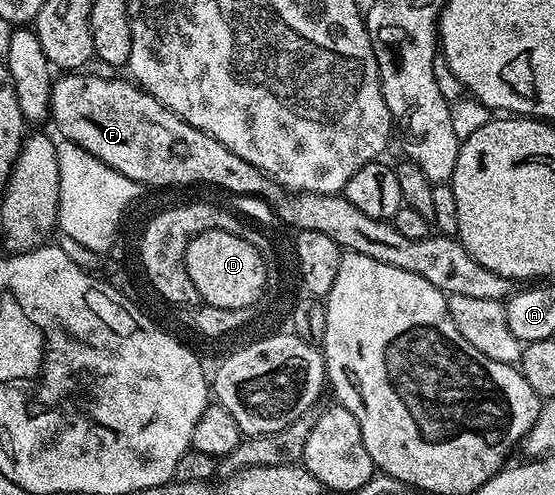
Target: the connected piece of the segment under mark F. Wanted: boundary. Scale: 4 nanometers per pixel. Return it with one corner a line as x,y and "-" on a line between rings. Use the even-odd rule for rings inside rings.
67,71
62,75
54,78
51,87
51,111
50,120
55,120
55,125
59,128
59,137
64,141
71,141
77,147
81,147
85,151
89,151
89,155
93,155
97,159
101,159
101,163
105,163
109,167
113,167
113,171
117,171
121,175
125,175
129,179
133,179
135,184
140,187
146,185
156,185
159,189
167,189
170,185
189,185
188,187
206,187
211,182
218,182
219,186
229,191
244,193
246,196
255,196
263,198
276,215
283,221
284,226
295,230
308,229
309,231
321,231
321,235
329,235
329,239
333,239
339,244
339,248
344,251
360,253
361,255
369,255
369,259
377,259
381,263
389,263
393,267
401,267
401,271
413,271
413,275
421,275
421,279
425,279
425,283
433,283
433,287
437,287
444,295
473,295
473,299
493,299
494,301
506,302
512,293
516,292
516,282
510,281
505,275
497,275
497,271
489,271
489,267
481,267
481,263
477,263
477,259
473,259
473,255
469,255
469,251
465,251
465,247
458,239
451,235
432,235
425,239
409,239
406,235
401,235
401,231
395,229
394,224
389,221
378,221
365,215
365,211
357,211
357,207
353,207
353,203
349,203
349,199
338,193
293,193
278,185
276,181
267,173
263,173
257,167
253,167
253,163
245,163
245,159
241,159
241,155
237,155
233,151
229,151
229,147
225,147
225,143
221,143
217,139
213,139
213,135
209,135
205,131
201,131
197,127
193,127
189,123
185,123
185,119
181,119
173,111
169,111
169,107
165,107
153,95
149,95
145,90
140,89
134,80
126,79
122,81
119,77
98,77
95,73
87,73
91,71

